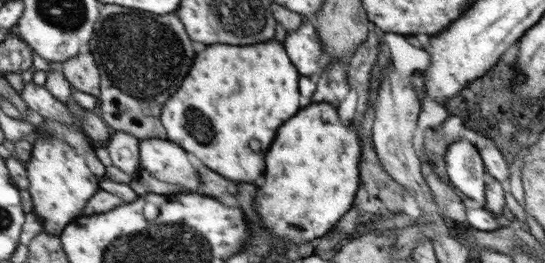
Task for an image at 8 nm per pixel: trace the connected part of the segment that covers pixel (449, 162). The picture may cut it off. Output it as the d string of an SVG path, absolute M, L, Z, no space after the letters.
M467 140L451 143L445 151L444 169L450 183L465 197L483 204L483 165L479 149Z

